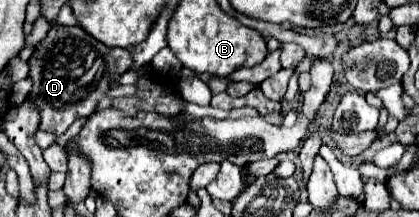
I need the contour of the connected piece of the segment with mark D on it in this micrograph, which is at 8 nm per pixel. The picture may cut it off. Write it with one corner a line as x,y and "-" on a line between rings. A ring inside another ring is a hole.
57,25
51,27
49,35
37,45
37,51
29,59
29,65
29,77
33,81
33,91
29,97
41,107
39,129
63,135
75,119
89,117
95,111
97,101
105,97
109,83
131,67
131,57
127,49
109,49
77,25

